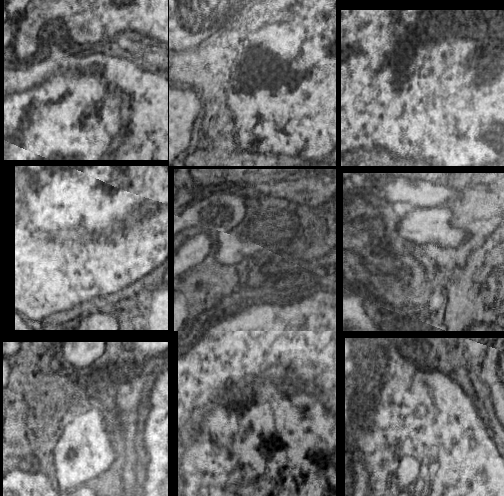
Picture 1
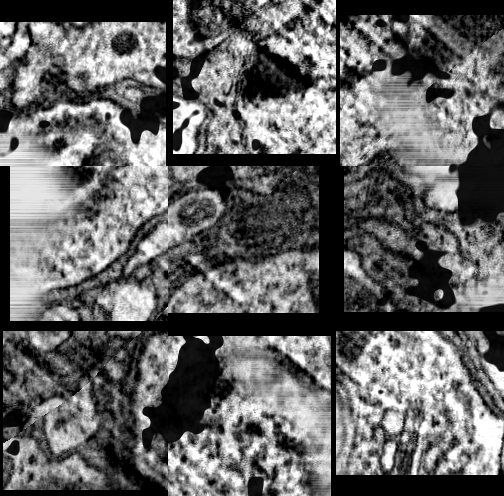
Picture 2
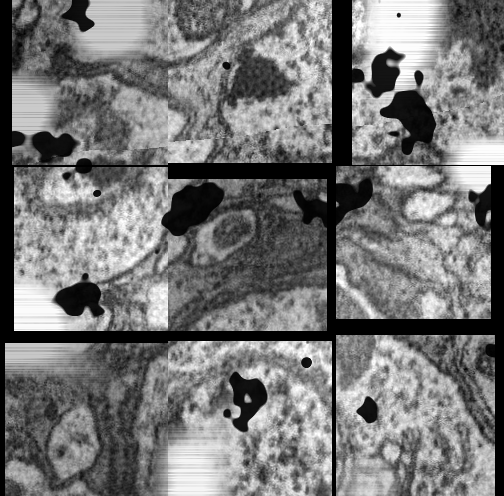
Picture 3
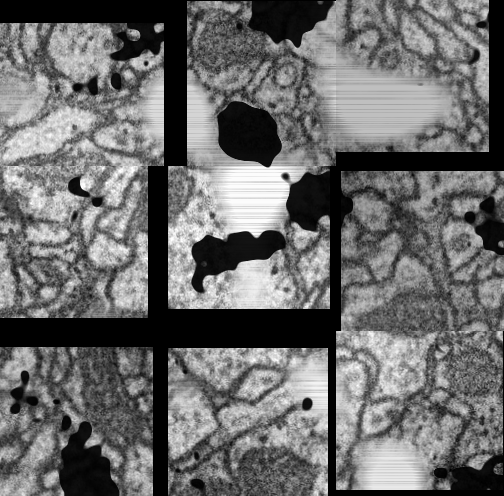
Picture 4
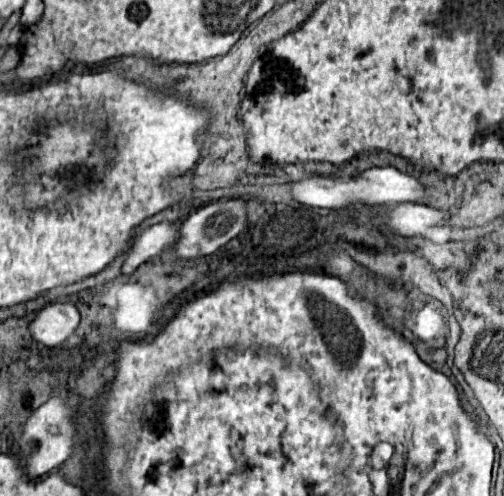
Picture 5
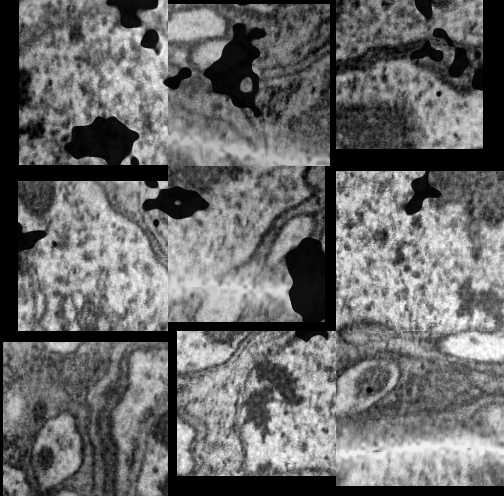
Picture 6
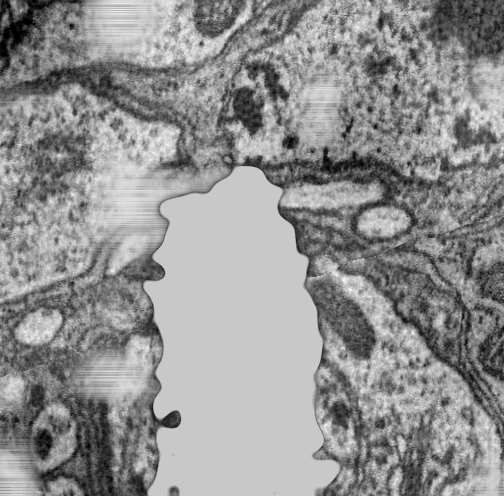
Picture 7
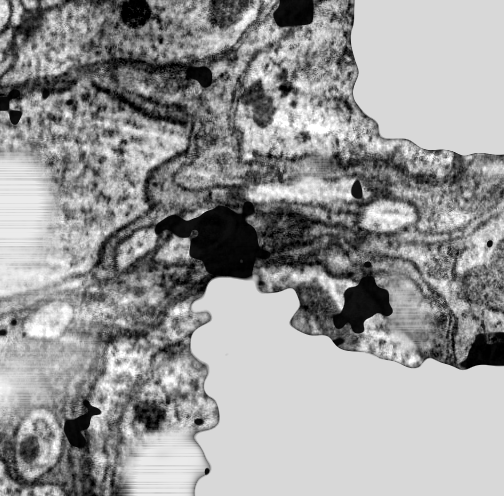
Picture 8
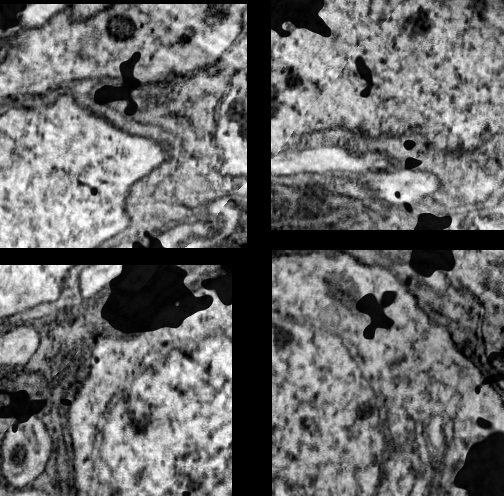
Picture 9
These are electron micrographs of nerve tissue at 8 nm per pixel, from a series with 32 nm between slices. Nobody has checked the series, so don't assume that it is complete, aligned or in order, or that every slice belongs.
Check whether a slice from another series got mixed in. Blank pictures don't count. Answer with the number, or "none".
4

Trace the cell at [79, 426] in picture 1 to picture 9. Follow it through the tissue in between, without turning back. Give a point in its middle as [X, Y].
[26, 449]

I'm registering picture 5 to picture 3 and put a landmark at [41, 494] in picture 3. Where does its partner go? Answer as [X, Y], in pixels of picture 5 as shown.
[19, 486]

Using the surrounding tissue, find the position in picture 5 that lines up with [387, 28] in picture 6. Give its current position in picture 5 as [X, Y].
[83, 45]

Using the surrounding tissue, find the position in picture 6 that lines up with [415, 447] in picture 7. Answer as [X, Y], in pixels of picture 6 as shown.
[94, 302]

